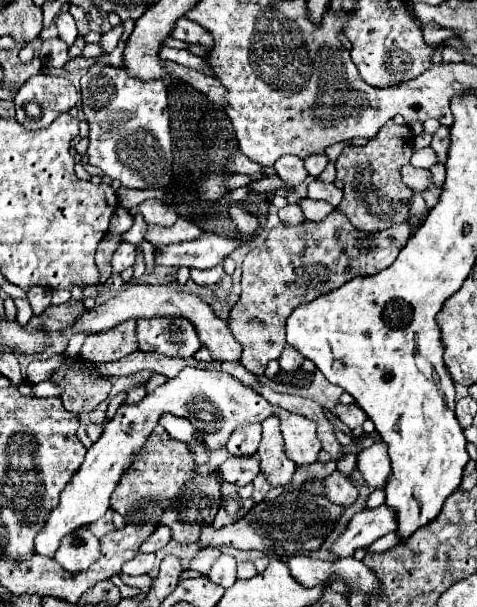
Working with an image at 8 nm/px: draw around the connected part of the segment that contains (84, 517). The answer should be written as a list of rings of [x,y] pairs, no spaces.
[[[185,367],[177,377],[157,387],[153,393],[147,393],[137,405],[121,405],[115,417],[105,423],[103,435],[87,449],[83,465],[67,483],[67,487],[61,491],[59,505],[49,511],[43,529],[37,533],[35,553],[53,557],[61,539],[67,533],[79,529],[81,525],[97,521],[99,517],[105,515],[105,511],[109,509],[109,497],[115,491],[123,471],[129,469],[133,455],[143,447],[147,435],[151,435],[153,427],[157,425],[163,413],[173,413],[177,417],[189,419],[193,427],[203,433],[203,443],[211,449],[223,447],[229,435],[241,423],[261,423],[263,419],[277,415],[281,419],[285,453],[291,461],[295,461],[295,465],[301,467],[315,463],[317,453],[321,451],[321,441],[317,439],[317,431],[315,431],[317,425],[311,419],[289,413],[287,409],[281,409],[277,405],[271,405],[265,397],[261,397],[257,391],[251,391],[251,387],[243,385],[233,375]]]

